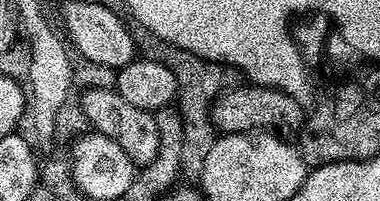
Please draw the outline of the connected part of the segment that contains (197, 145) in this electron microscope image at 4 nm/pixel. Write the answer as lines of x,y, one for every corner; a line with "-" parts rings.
138,24
131,26
133,46
143,56
150,59
158,59
170,67
174,79
176,80
176,96
174,104
180,110
182,123
182,147
178,150
178,170
179,176
199,178
202,158
206,156
207,149
210,148
214,136
214,126
210,120
210,106
212,98
221,92
220,69
221,66
214,61
205,61
204,58
186,51
182,47
170,44
166,39
162,39
154,33
152,29
147,29

